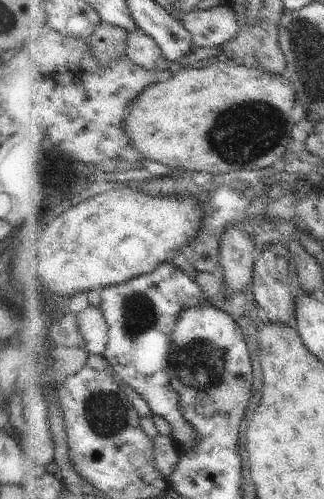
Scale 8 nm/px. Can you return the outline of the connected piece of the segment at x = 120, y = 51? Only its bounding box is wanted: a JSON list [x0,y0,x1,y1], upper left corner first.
[89,20,130,66]

